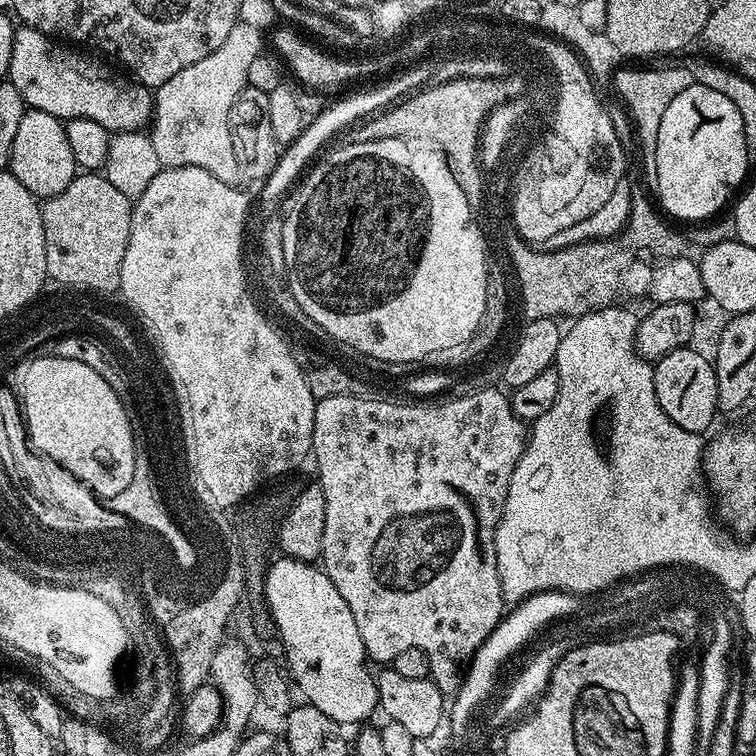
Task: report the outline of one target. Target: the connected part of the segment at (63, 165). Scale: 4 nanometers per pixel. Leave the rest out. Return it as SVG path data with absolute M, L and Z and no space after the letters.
M28 108L18 125L8 168L12 176L18 178L18 182L22 182L26 190L30 190L32 196L47 198L62 194L62 190L66 190L66 186L70 186L70 182L78 174L64 125L65 121L54 114L46 114L37 108Z

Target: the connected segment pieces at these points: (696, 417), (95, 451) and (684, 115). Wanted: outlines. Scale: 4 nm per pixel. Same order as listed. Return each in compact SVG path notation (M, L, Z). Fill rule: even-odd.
M685 346L670 350L666 355L655 361L652 373L654 374L654 394L658 394L658 406L666 410L666 418L670 418L682 430L690 430L697 434L704 431L712 424L712 419L718 416L716 407L716 370L711 359L708 360L700 352L695 352L695 347Z
M51 354L40 355L19 360L10 368L10 387L20 402L31 446L62 465L97 497L109 498L121 494L134 476L136 460L135 438L123 402L107 382L90 370L90 366Z
M690 84L686 90L682 90L664 115L664 128L660 128L660 157L654 161L659 207L680 220L704 220L714 215L728 199L733 199L732 191L745 183L744 175L748 167L746 134L742 134L742 117L734 102L730 102L726 94L718 94L718 90L710 90L710 86Z

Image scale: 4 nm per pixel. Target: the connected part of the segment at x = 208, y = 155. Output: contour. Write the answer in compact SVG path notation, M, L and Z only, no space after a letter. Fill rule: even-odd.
M244 23L233 26L230 34L226 34L226 42L222 42L214 54L206 54L206 58L194 62L194 66L178 70L170 82L155 89L150 135L163 167L198 166L210 170L214 178L222 178L227 184L236 184L241 179L228 125L230 106L234 106L238 94L248 87L250 65L265 47L259 30Z

